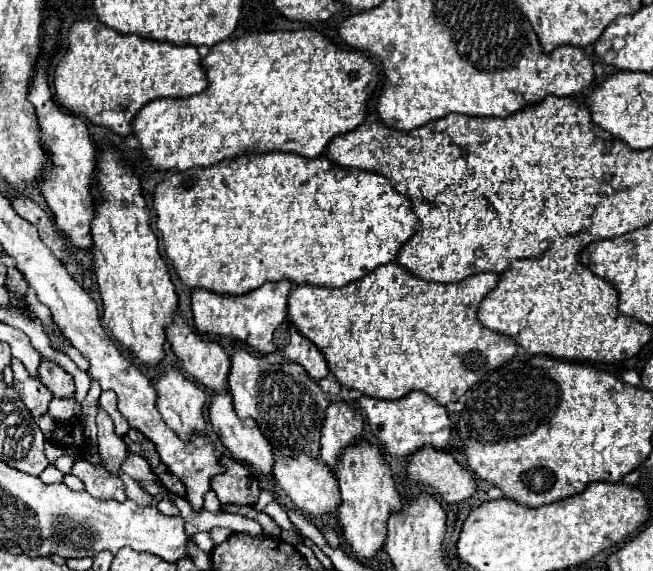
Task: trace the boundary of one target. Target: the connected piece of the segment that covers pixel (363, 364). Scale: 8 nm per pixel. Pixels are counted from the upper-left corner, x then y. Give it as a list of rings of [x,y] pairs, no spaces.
[[[389,263],[341,289],[295,285],[289,291],[287,317],[305,339],[317,345],[341,385],[389,401],[421,389],[439,405],[447,405],[517,353],[517,343],[511,337],[501,337],[477,321],[477,307],[497,285],[497,277],[495,273],[477,273],[461,283],[425,283],[401,265]]]

